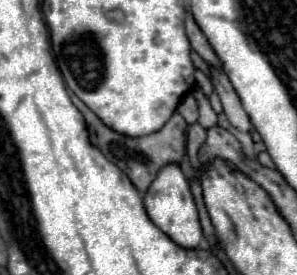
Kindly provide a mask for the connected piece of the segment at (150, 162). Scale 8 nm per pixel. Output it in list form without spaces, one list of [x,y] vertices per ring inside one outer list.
[[[70,92],[70,98],[72,102],[76,104],[76,108],[84,114],[86,118],[86,124],[88,124],[88,132],[90,132],[90,140],[96,148],[102,150],[102,154],[106,154],[106,158],[110,162],[114,162],[118,168],[122,168],[126,172],[126,176],[134,182],[134,186],[144,194],[150,186],[150,182],[156,178],[156,168],[160,170],[162,166],[170,164],[170,162],[180,162],[184,152],[186,152],[186,120],[174,112],[172,118],[162,126],[162,130],[158,132],[152,132],[148,136],[140,136],[140,138],[130,138],[130,136],[122,136],[118,132],[114,132],[112,128],[108,128],[78,96],[74,96]]]

